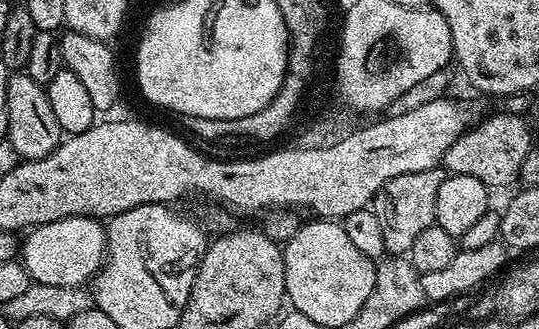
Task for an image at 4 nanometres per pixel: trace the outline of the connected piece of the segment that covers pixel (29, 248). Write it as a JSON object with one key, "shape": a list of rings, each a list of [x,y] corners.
{"shape":[[[64,218],[32,227],[19,246],[19,261],[30,279],[39,284],[85,286],[107,257],[107,230],[98,219]]]}

